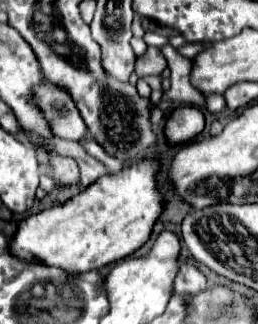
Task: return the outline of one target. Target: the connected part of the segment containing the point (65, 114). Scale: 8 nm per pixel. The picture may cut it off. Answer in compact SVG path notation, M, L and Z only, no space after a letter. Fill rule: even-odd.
M45 80L41 86L35 88L35 94L37 94L35 102L45 112L45 118L49 120L55 136L67 140L81 140L85 136L87 126L65 90Z

